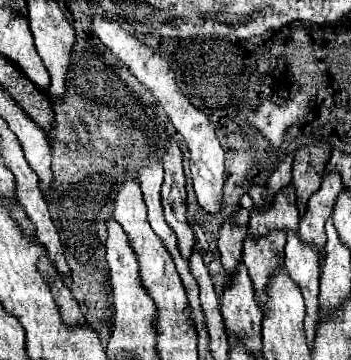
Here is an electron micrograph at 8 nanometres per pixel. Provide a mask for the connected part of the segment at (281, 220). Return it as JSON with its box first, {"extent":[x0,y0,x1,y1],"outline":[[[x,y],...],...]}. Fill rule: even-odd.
{"extent":[249,184,299,236],"outline":[[[289,184],[283,192],[279,192],[267,210],[253,210],[249,220],[249,230],[253,236],[263,236],[273,228],[279,230],[297,230],[299,212],[295,204],[295,188]]]}

